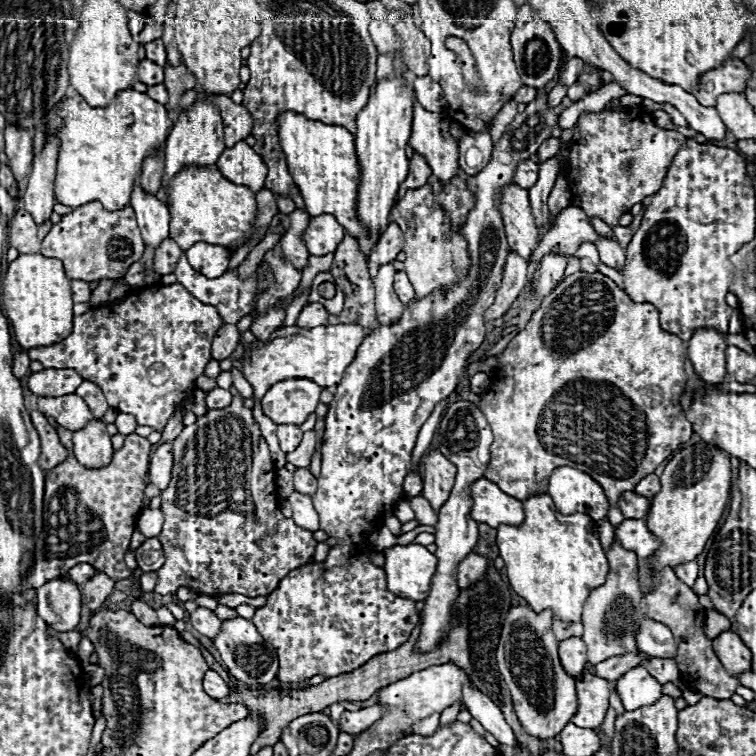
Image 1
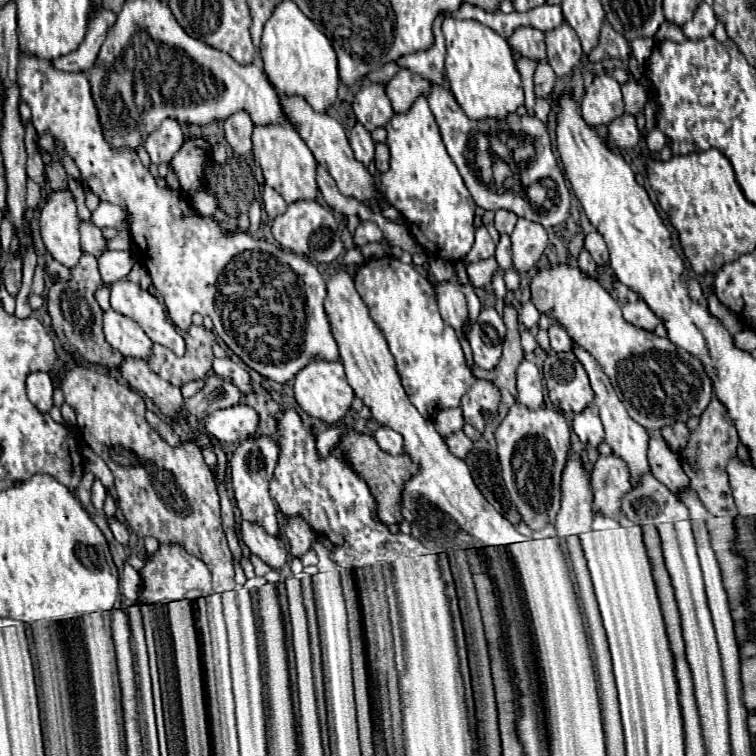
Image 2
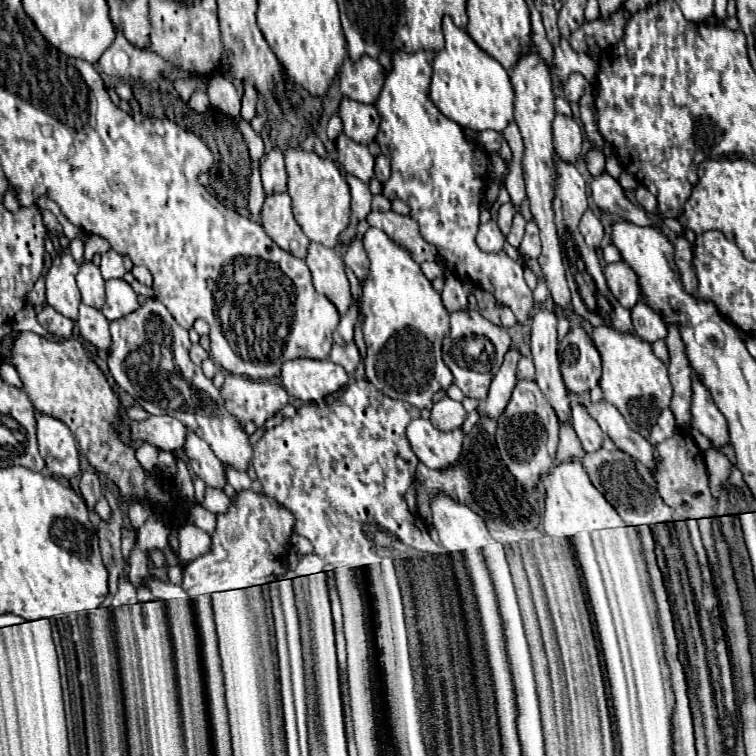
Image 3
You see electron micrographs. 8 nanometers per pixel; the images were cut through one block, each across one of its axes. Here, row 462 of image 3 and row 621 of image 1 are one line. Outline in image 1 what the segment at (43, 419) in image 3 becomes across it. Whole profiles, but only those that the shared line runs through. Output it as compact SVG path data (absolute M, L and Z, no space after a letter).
M70 578L48 580L42 588L36 590L38 614L48 626L58 632L70 632L80 622L82 592L76 582Z

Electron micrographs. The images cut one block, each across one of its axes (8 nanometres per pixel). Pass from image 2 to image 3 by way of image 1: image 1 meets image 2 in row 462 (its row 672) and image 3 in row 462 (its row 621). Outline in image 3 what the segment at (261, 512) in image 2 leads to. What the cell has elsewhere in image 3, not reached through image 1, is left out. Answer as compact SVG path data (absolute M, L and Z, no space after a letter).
M148 298L146 304L142 304L136 312L130 312L128 316L110 322L110 334L112 344L108 350L108 368L114 376L116 384L128 392L148 414L168 414L178 418L182 424L186 424L190 430L194 430L202 440L206 440L212 448L212 452L224 462L238 470L246 470L252 462L252 446L248 444L246 430L238 424L238 420L232 420L232 414L222 406L222 398L218 394L218 388L212 384L210 378L206 378L200 370L200 366L192 364L188 358L190 350L190 338L188 330L178 326L178 322L172 318L168 308L160 304L156 298Z

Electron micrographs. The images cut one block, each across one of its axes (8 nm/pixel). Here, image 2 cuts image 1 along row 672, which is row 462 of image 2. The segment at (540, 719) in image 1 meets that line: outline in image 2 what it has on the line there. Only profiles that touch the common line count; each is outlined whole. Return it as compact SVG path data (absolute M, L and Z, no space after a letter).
M516 402L496 430L496 442L504 484L524 524L534 532L554 524L560 508L562 470L570 454L570 428L564 416L548 408L532 412Z

